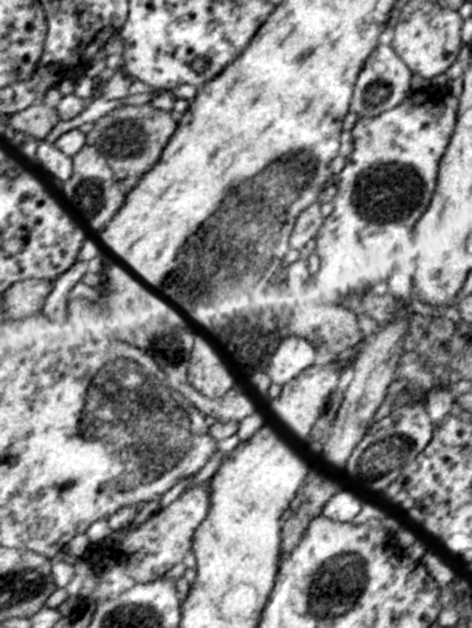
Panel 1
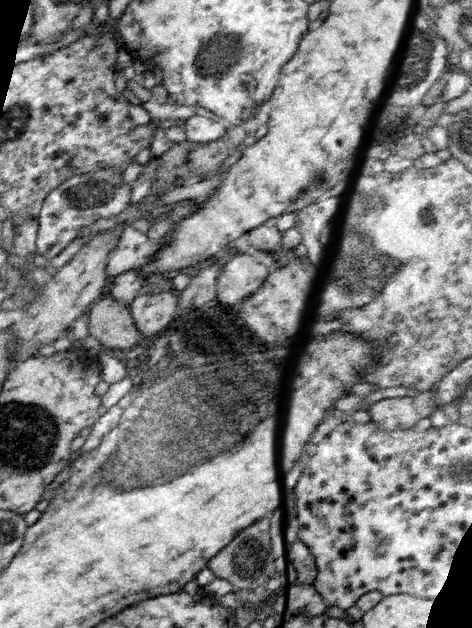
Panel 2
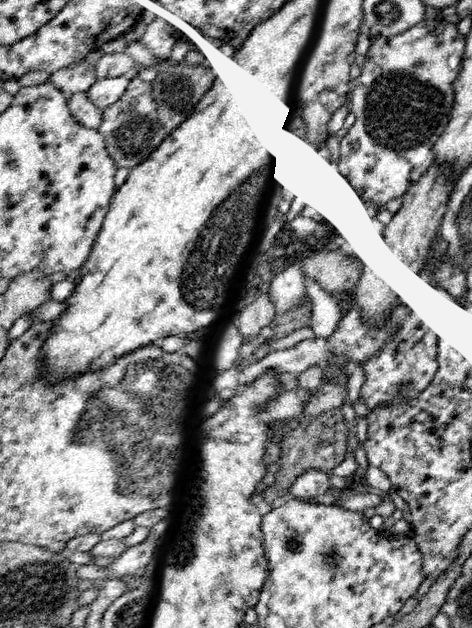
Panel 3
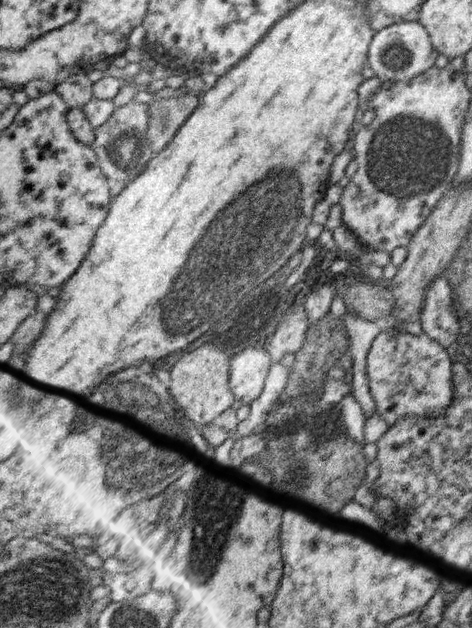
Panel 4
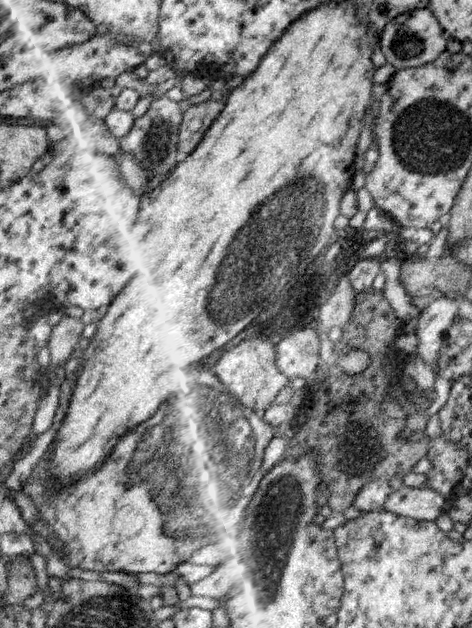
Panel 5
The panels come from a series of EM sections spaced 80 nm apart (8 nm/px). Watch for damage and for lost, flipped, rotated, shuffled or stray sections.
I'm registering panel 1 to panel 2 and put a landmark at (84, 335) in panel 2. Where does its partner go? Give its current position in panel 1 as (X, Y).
(360, 307)

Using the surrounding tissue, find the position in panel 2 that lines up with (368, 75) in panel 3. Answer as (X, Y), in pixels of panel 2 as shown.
(44, 480)

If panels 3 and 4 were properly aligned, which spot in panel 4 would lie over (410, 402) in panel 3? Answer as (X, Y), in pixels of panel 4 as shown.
(424, 433)

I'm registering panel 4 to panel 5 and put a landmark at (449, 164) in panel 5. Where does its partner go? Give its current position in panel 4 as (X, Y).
(421, 184)

